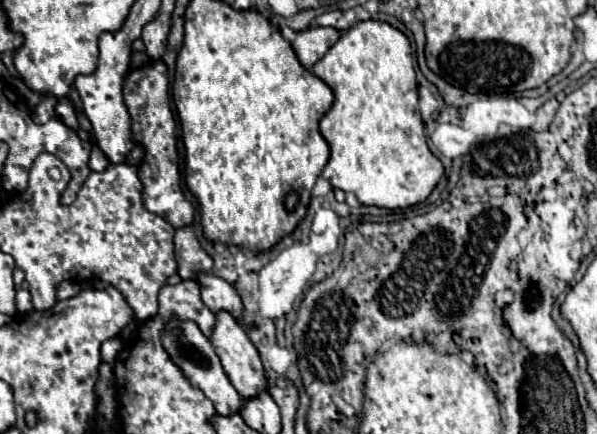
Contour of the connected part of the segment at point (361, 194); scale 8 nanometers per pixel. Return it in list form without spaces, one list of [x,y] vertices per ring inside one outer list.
[[[361,21],[349,31],[345,31],[339,41],[325,53],[321,61],[313,65],[313,75],[317,75],[323,83],[327,83],[335,95],[333,107],[325,113],[321,119],[321,135],[329,143],[331,157],[325,165],[325,179],[335,187],[343,191],[351,191],[357,195],[357,199],[363,205],[377,205],[387,209],[407,207],[407,205],[383,205],[389,191],[393,187],[401,187],[407,181],[409,165],[399,167],[405,159],[407,163],[413,157],[417,139],[423,139],[423,149],[427,147],[427,135],[425,125],[421,121],[419,105],[417,105],[417,81],[415,81],[415,69],[413,69],[413,57],[411,57],[411,45],[409,39],[395,27],[383,21]]]

